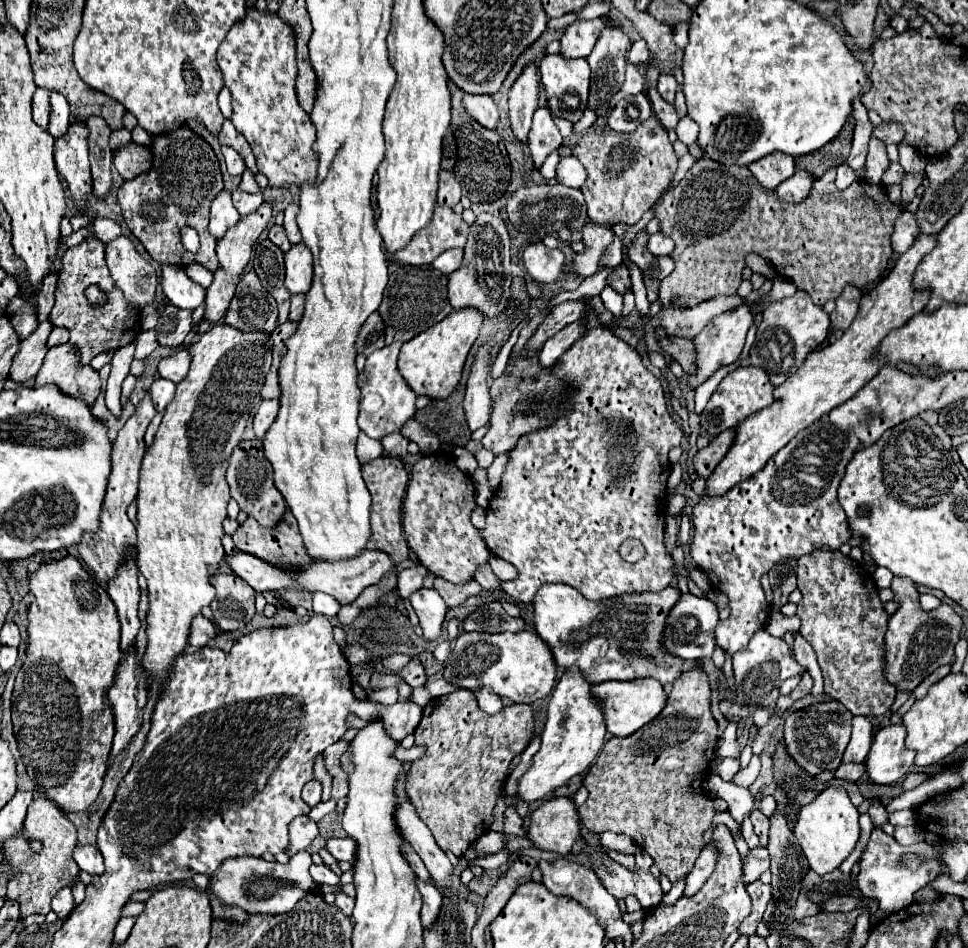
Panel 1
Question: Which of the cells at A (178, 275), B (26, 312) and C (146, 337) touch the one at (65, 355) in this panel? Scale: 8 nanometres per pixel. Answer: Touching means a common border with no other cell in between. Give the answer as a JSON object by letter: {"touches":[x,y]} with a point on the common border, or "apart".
{"A":"apart","B":"apart","C":"apart"}

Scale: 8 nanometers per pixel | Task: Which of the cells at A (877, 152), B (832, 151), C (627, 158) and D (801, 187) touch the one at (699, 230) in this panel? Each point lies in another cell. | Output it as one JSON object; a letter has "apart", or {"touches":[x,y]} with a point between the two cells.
{"A":{"touches":[872,183]},"B":{"touches":[825,172]},"C":{"touches":[659,197]},"D":{"touches":[793,202]}}

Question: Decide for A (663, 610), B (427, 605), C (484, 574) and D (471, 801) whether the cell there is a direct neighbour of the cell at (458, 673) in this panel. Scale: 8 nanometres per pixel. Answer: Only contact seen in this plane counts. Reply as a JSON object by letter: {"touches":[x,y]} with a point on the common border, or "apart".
{"A":{"touches":[547,645]},"B":"apart","C":"apart","D":{"touches":[523,703]}}

